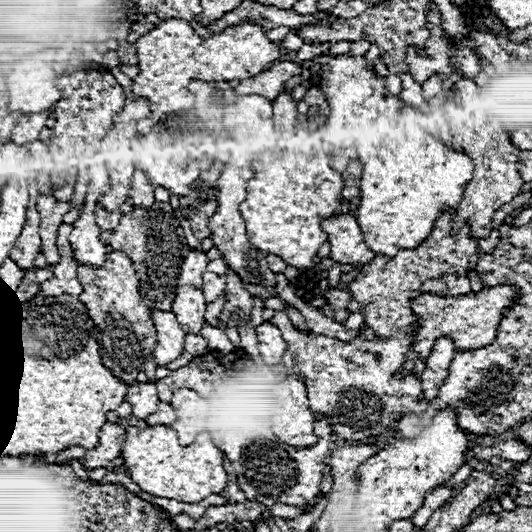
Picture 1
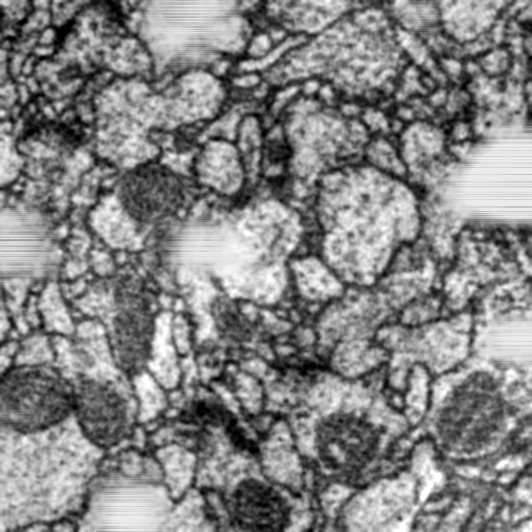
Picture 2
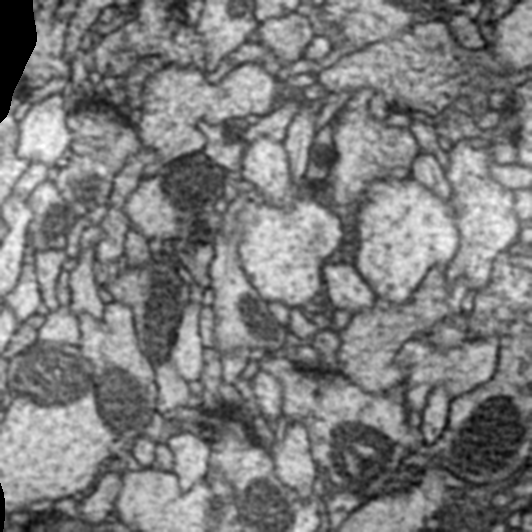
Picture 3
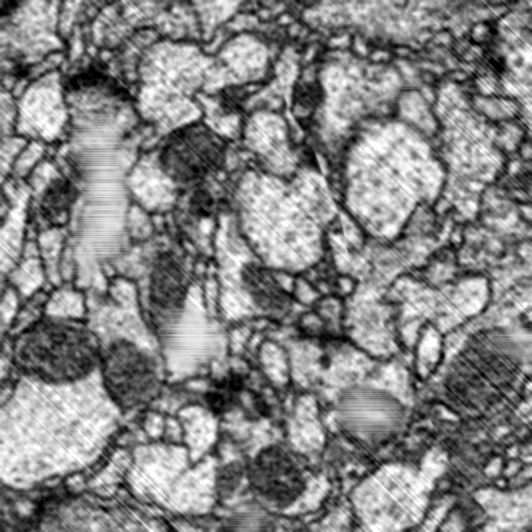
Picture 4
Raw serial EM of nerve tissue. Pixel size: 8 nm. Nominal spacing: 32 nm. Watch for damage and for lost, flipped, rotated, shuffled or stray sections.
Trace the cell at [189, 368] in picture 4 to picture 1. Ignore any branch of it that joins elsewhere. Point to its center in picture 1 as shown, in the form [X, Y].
[170, 345]

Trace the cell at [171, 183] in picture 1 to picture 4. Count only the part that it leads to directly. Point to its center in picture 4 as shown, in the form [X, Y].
[193, 156]

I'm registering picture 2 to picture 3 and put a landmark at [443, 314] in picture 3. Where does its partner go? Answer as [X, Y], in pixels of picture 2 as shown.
[413, 297]

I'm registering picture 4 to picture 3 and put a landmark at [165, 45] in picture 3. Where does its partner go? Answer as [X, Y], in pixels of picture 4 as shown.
[160, 16]

